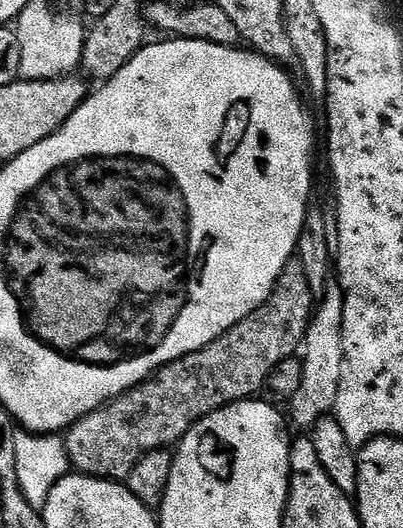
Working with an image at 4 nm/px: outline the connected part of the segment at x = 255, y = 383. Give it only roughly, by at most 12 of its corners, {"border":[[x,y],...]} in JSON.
{"border":[[291,260],[262,306],[65,431],[70,465],[129,479],[263,389],[316,310]]}

